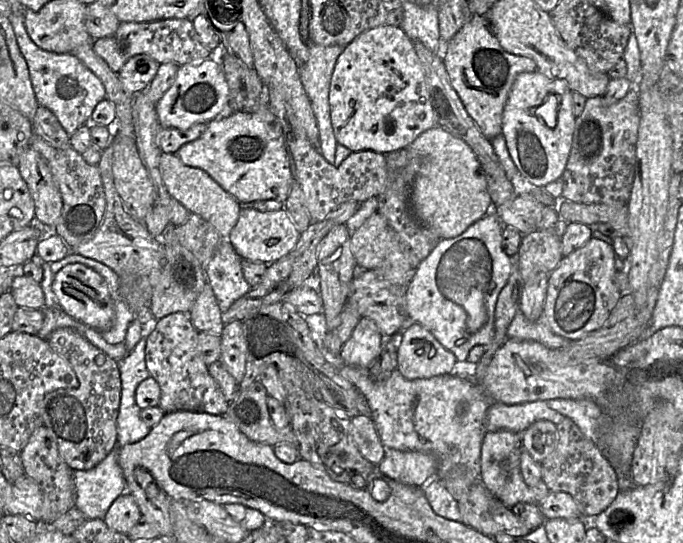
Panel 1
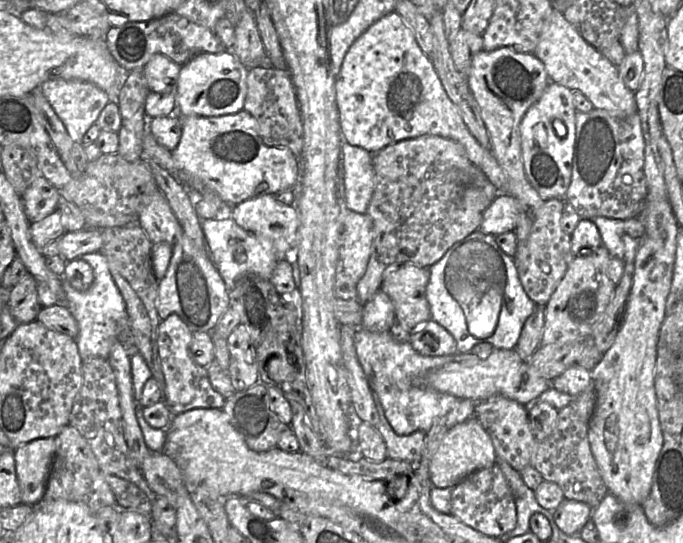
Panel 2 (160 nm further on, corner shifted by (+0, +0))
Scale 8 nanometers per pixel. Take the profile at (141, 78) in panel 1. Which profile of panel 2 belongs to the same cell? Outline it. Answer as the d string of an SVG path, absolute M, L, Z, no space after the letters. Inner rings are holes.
M161 54L153 55L143 67L150 92L175 93L181 66Z

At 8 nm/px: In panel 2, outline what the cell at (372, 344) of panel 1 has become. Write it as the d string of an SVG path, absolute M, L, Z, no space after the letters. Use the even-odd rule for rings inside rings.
M379 289L364 305L361 328L373 332L387 332L390 331L395 320L395 307L392 300Z

